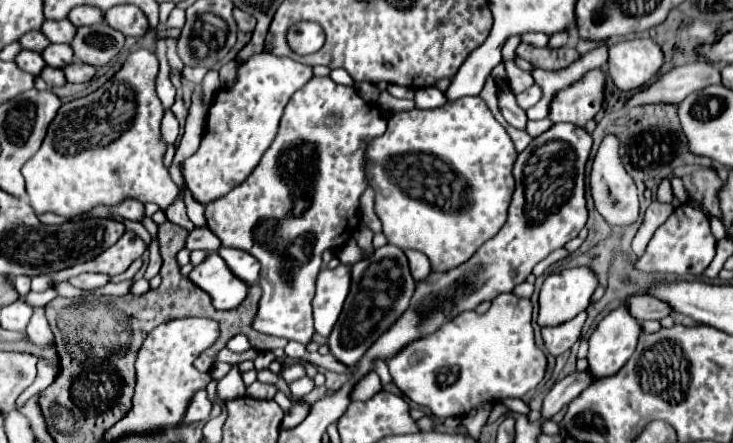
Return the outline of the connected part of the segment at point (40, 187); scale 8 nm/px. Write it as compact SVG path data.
M136 50L128 54L122 68L98 90L58 108L40 150L22 166L28 202L38 216L52 212L70 220L84 216L96 206L118 206L128 198L134 198L142 204L156 202L162 210L166 210L174 202L174 198L178 196L178 186L172 182L164 166L166 142L160 134L164 108L160 98L156 96L156 76L158 58L150 50Z

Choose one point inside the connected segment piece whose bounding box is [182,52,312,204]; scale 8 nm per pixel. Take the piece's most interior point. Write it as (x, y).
(242, 122)

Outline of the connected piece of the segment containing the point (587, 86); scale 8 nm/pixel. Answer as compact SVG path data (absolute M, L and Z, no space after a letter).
M604 70L588 72L580 82L558 92L550 104L552 122L570 122L584 128L596 116L604 100Z

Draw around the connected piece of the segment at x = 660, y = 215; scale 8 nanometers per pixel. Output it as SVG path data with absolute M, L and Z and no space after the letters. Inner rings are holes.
M652 200L652 204L648 206L646 214L644 214L644 222L632 242L632 250L636 256L642 256L644 250L646 250L646 244L648 240L652 238L652 234L656 232L656 228L670 216L672 212L672 204L664 204L664 202L658 202L658 200Z

